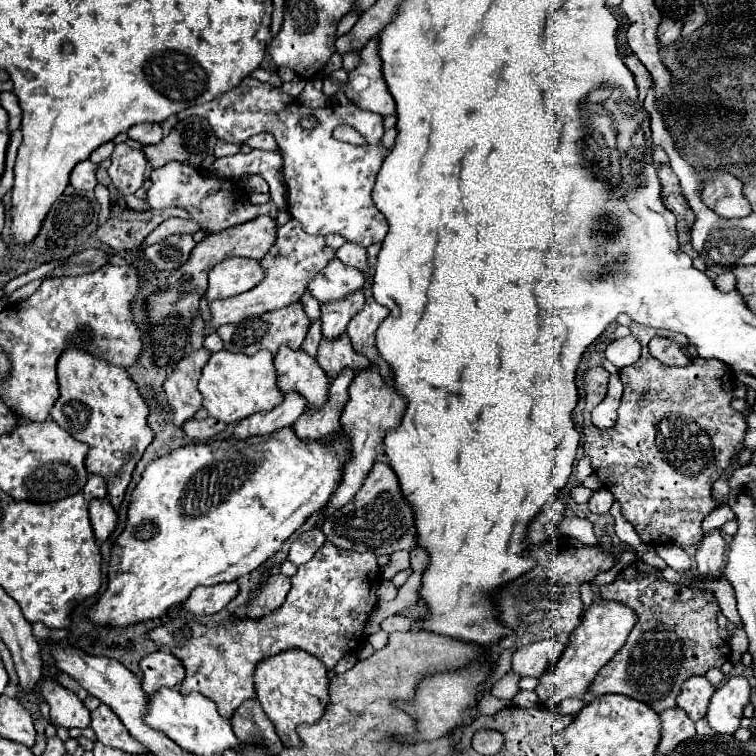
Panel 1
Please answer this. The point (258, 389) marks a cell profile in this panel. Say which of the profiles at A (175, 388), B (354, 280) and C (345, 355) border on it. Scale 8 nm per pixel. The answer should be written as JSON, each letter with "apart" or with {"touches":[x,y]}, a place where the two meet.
{"A":{"touches":[198,381]},"B":"apart","C":"apart"}

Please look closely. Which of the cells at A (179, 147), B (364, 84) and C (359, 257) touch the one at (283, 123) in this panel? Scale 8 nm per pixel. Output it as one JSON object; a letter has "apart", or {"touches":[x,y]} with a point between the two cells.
{"A":{"touches":[209,123]},"B":{"touches":[367,110]},"C":{"touches":[357,244]}}

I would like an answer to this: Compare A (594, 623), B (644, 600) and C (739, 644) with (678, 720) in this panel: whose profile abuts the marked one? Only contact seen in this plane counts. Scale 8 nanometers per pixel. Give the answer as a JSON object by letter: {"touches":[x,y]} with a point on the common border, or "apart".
{"A":"apart","B":{"touches":[666,709]},"C":"apart"}

